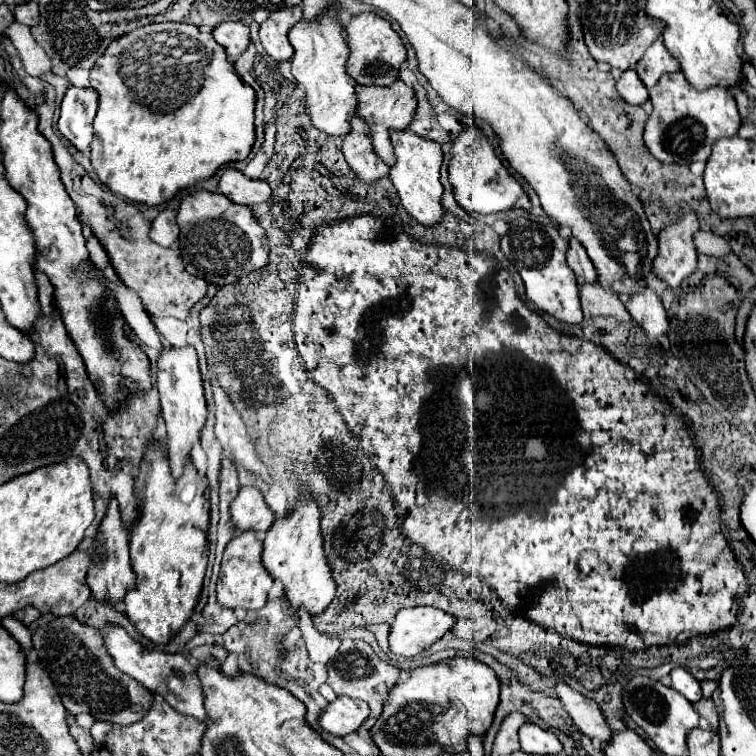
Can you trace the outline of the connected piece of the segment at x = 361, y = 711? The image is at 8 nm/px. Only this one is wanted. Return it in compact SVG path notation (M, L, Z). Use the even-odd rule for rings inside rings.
M338 697L320 715L320 725L324 731L336 737L346 737L350 733L356 733L360 725L368 719L368 715L370 707L364 701L352 697Z

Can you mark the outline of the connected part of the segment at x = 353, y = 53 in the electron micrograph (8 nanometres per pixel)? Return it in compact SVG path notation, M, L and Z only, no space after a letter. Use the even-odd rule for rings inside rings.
M362 13L352 17L346 27L346 41L350 47L346 71L356 83L388 87L398 79L398 71L406 61L406 47L400 35L392 29L392 25L386 19L374 13Z

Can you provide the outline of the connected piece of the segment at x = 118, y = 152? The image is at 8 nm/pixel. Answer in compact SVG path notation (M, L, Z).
M174 21L152 23L114 39L108 51L90 69L90 85L98 93L92 91L92 87L68 87L60 105L58 131L82 153L90 151L92 141L90 159L100 183L134 203L166 203L180 189L212 177L220 165L242 161L252 151L256 139L254 89L236 73L226 51L216 43L212 33L204 33L196 25Z

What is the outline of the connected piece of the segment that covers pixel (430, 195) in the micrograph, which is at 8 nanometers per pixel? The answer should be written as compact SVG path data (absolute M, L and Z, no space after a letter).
M392 131L390 141L396 153L396 165L390 169L390 181L398 189L398 197L404 209L424 227L438 225L444 217L442 207L444 187L440 183L440 167L442 167L440 145L408 131Z

